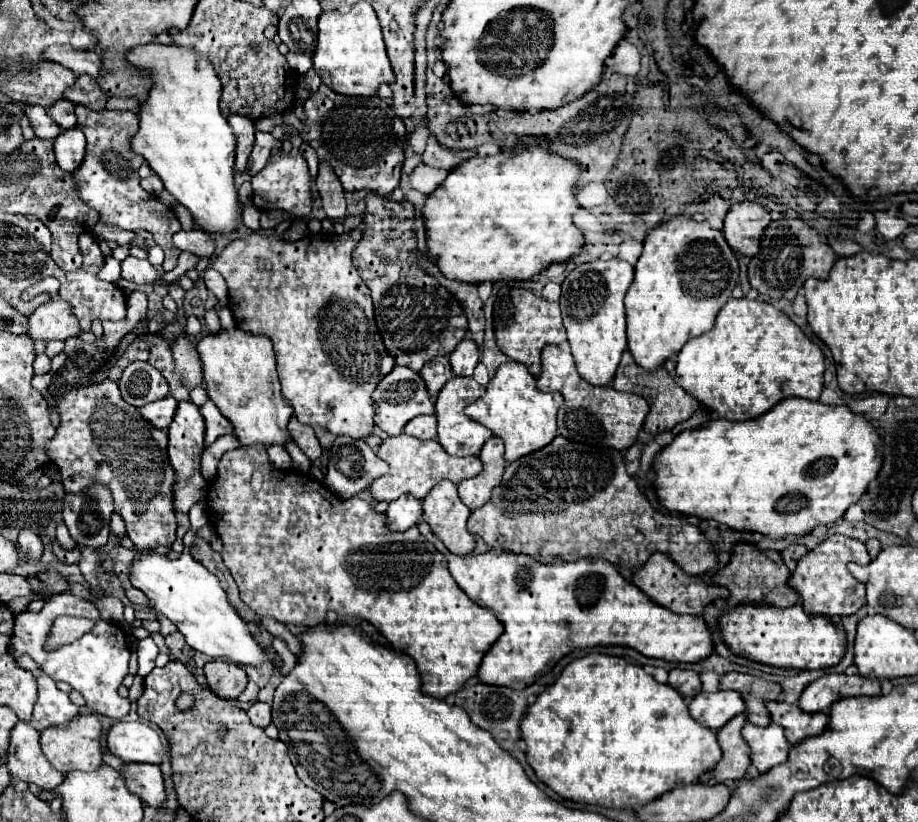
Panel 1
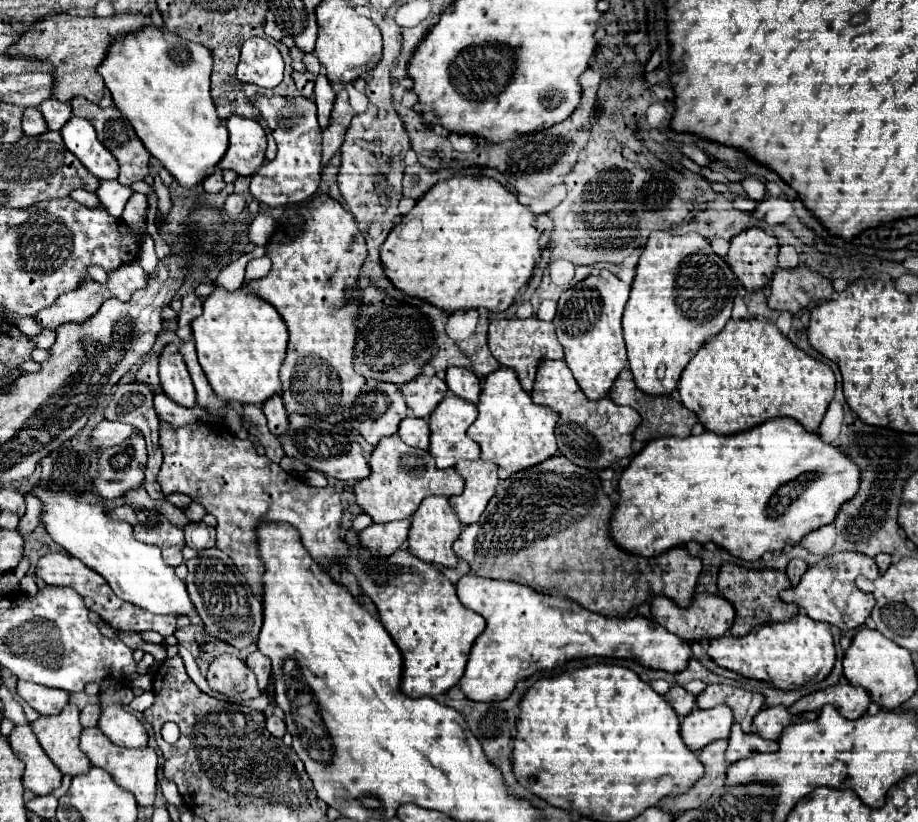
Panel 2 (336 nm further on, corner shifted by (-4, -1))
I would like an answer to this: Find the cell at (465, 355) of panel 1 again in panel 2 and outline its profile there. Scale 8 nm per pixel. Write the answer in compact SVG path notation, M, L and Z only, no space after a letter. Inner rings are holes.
M458 366L448 368L446 370L446 384L456 396L466 398L468 402L474 402L474 404L478 402L480 392L482 392L478 376L468 368L458 368Z

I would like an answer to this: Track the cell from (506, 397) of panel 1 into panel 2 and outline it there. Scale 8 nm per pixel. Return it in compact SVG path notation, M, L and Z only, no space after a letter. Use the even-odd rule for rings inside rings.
M500 366L484 380L478 400L478 418L468 428L468 436L480 444L482 460L494 460L498 464L498 476L508 478L556 454L556 422L558 414L548 406L534 404L530 394L522 390L518 374Z

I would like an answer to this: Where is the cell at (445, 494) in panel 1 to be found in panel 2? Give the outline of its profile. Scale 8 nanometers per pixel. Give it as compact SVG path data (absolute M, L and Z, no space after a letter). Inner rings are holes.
M428 496L422 500L422 504L418 506L418 510L412 516L412 526L410 526L410 534L408 534L408 550L424 562L454 568L458 564L458 556L454 554L452 544L460 536L462 528L464 526L462 526L462 522L458 522L458 516L454 514L454 508L450 506L448 498Z

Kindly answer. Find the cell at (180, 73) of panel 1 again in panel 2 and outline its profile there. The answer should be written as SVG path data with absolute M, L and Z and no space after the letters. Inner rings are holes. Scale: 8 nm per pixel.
M148 26L126 38L118 38L110 46L106 60L98 66L98 72L114 98L114 106L128 118L146 150L174 176L182 188L194 188L216 170L228 150L228 130L220 122L210 96L212 56L208 48L174 32Z

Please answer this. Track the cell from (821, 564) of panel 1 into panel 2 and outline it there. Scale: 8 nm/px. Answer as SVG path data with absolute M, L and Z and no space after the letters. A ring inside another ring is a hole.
M858 552L828 554L820 562L816 562L812 568L806 570L806 574L802 576L798 586L784 590L780 594L780 598L784 602L794 602L800 608L804 608L806 614L816 622L828 622L832 626L838 626L840 630L858 628L870 616L874 602L876 602L872 594L866 594L856 586L854 580L858 574L864 574L866 578L876 580L880 574L878 574L874 558L870 558L866 554L858 554Z

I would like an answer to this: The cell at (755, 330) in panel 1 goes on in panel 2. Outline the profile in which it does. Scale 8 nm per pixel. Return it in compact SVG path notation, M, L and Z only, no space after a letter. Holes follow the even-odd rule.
M730 318L724 330L718 336L710 338L696 352L696 356L688 362L678 382L682 404L698 414L706 430L716 434L744 432L776 416L790 416L798 420L806 430L816 432L828 404L834 398L834 388L836 388L836 378L830 366L826 366L822 360L808 356L804 350L794 346L788 340L788 336L784 336L778 330L774 322L762 318L750 318L750 320Z

